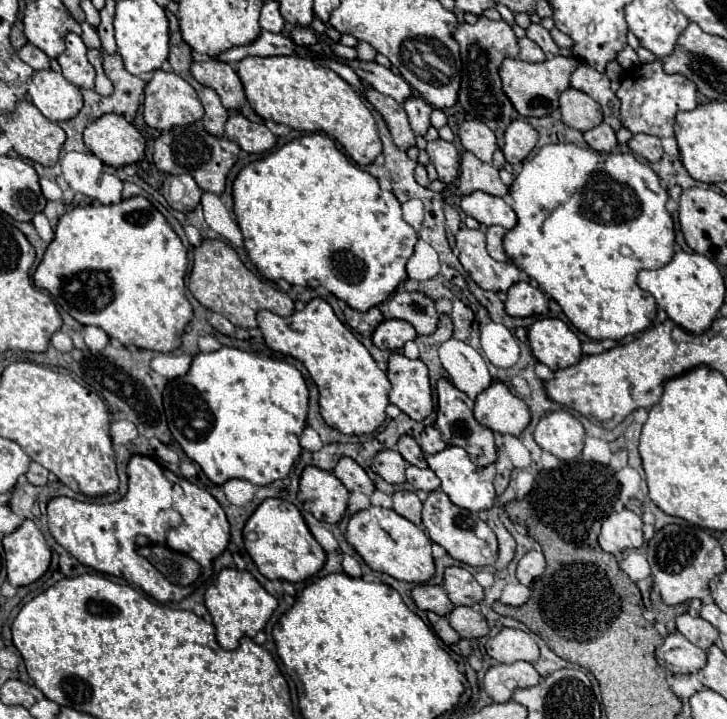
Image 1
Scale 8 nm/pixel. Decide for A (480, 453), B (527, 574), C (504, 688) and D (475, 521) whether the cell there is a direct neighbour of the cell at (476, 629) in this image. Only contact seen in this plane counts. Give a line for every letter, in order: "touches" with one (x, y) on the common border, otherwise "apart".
A: apart
B: apart
C: apart
D: apart

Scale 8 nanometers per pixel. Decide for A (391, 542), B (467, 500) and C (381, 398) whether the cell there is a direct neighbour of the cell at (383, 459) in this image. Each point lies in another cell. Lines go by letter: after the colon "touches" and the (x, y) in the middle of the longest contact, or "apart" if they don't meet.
A: apart
B: apart
C: apart

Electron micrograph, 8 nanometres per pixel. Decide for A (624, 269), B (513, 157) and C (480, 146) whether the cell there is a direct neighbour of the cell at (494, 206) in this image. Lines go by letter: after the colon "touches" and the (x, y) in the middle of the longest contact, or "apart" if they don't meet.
A: touches (515, 215)
B: apart
C: apart

